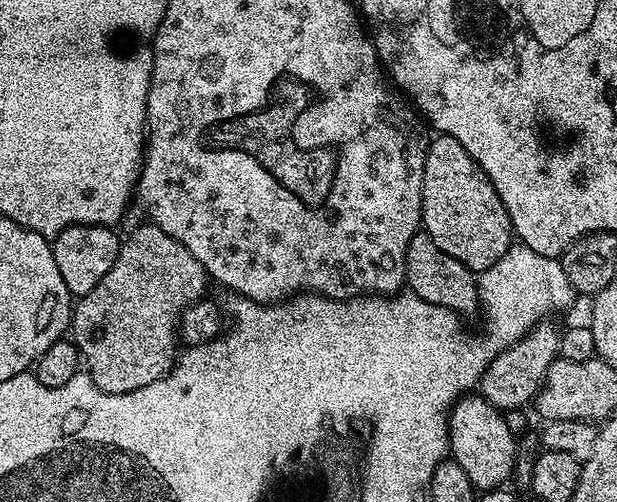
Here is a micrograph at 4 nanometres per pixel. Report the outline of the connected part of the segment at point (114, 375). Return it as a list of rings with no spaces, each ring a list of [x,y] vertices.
[[[144,225],[124,235],[111,272],[107,272],[91,292],[80,295],[73,307],[72,341],[81,353],[84,369],[105,394],[126,394],[141,388],[141,382],[150,386],[149,378],[157,383],[165,377],[161,370],[170,373],[165,366],[172,371],[175,364],[169,360],[169,354],[176,358],[179,354],[181,314],[194,302],[202,301],[204,294],[201,293],[207,283],[205,268],[191,256],[191,252],[187,252],[187,248],[183,248],[183,244],[179,244],[179,240],[167,236],[167,232],[158,226]]]

